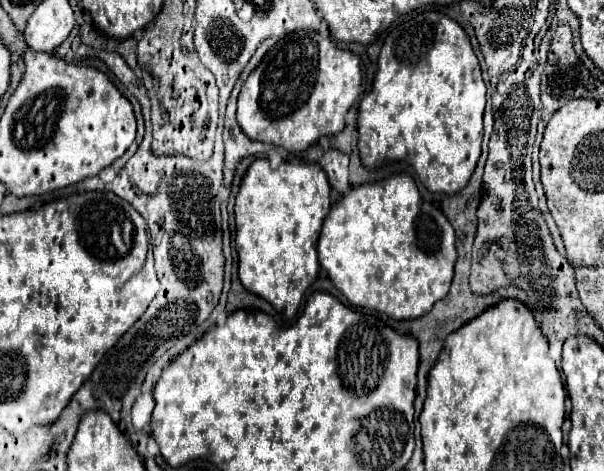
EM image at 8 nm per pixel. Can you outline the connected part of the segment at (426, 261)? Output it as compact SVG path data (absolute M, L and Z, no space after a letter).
M408 174L390 176L382 182L362 184L342 196L324 220L318 240L318 258L334 286L352 306L382 312L394 320L414 320L430 312L436 300L442 300L452 284L456 262L454 228L442 210L422 206L420 192Z

